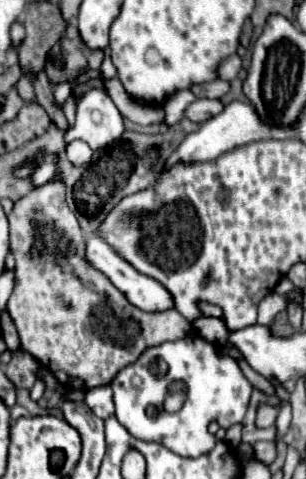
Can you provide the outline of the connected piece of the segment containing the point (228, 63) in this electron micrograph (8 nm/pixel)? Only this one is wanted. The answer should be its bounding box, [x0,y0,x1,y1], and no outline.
[217,55,241,81]

